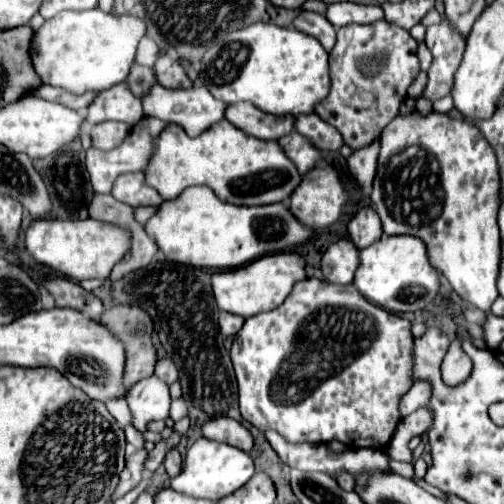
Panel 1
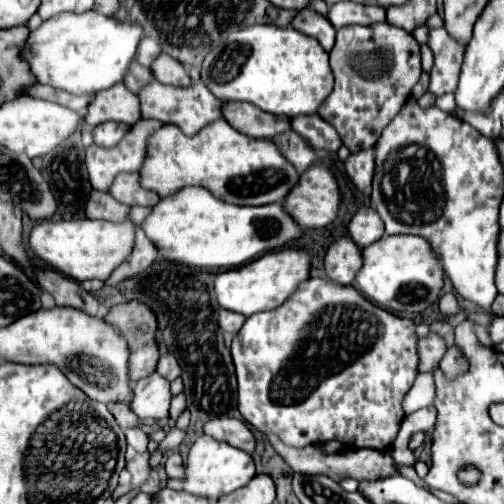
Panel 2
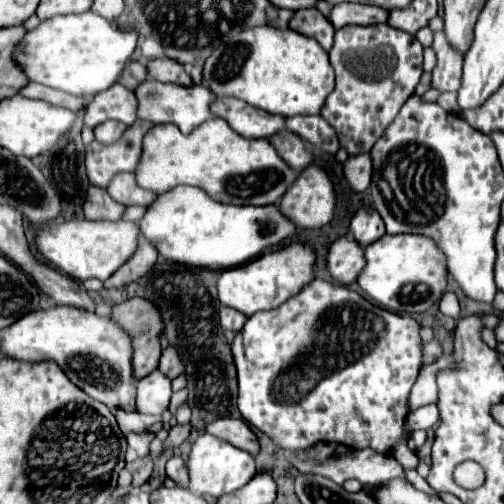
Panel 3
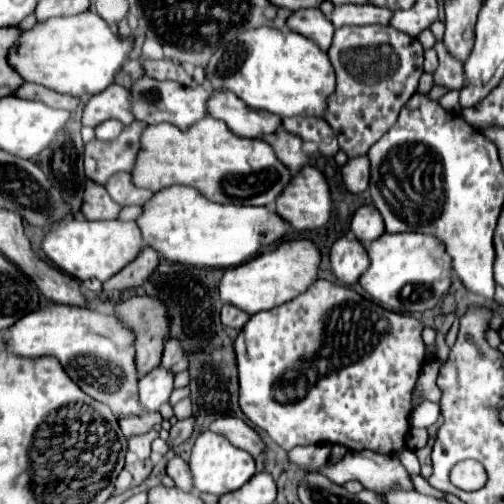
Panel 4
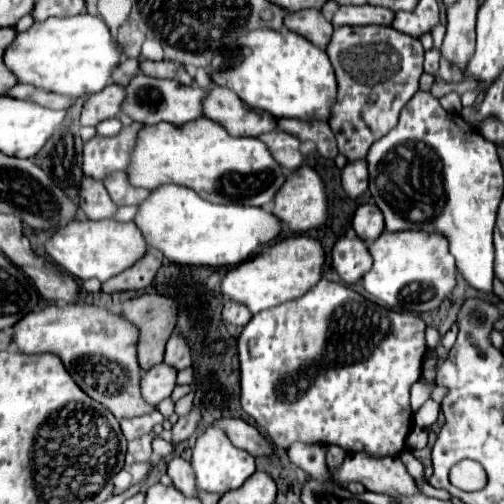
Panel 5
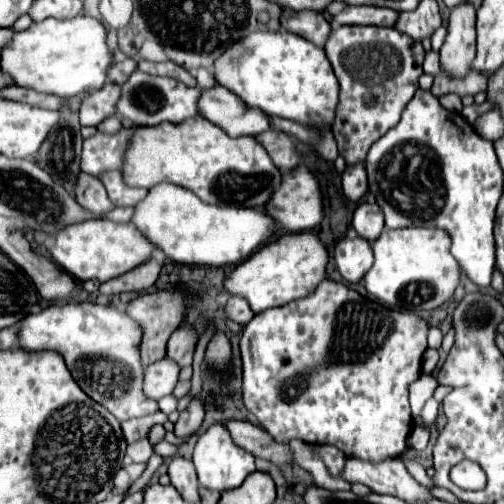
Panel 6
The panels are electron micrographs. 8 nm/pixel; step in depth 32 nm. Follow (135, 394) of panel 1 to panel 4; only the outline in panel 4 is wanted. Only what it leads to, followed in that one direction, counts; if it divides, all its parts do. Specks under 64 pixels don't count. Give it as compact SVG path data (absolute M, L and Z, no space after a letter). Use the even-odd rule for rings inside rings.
M154 368L138 382L140 404L144 404L144 412L160 412L162 404L170 400L174 376L164 368Z

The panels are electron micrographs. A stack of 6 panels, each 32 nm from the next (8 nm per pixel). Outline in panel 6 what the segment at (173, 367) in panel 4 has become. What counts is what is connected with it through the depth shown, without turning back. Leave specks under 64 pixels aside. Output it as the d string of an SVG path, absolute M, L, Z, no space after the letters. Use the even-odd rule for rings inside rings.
M178 328L170 340L168 340L168 348L166 348L166 358L170 358L172 362L176 362L180 368L190 366L192 364L192 354L194 354L194 346L196 346L196 336L192 336L192 328Z

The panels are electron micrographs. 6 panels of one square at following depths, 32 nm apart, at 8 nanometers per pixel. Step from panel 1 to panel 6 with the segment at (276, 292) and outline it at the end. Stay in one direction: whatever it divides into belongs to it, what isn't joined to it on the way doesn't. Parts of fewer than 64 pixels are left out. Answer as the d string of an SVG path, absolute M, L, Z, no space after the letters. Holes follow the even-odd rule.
M284 234L236 266L236 270L224 280L224 290L230 296L244 298L252 312L262 312L310 294L324 280L326 264L328 252L314 234Z

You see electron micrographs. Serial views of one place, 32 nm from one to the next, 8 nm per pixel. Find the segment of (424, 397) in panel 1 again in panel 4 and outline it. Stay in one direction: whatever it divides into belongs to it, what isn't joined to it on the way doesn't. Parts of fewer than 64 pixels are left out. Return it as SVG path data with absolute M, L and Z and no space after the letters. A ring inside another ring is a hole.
M434 362L424 364L420 378L414 386L414 394L418 396L418 402L438 402L440 400L440 388L436 386L436 376L438 376L438 366Z

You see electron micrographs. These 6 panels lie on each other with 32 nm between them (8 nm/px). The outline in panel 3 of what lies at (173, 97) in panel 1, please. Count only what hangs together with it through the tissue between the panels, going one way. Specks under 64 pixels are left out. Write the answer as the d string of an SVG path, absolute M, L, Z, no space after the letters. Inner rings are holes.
M146 80L144 84L138 86L136 98L138 98L138 118L150 120L156 124L164 124L164 122L176 124L184 134L190 134L202 122L216 118L216 114L212 112L212 102L216 102L216 96L212 92L208 92L208 88L204 84L194 84L190 88L184 88L178 84Z

